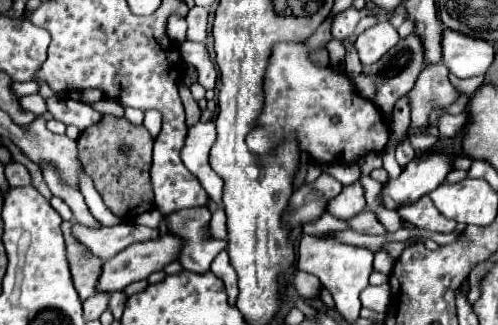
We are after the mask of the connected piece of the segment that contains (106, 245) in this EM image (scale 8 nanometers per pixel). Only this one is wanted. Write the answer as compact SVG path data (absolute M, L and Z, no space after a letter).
M73 224L73 232L79 242L89 246L89 250L93 250L103 260L113 258L117 252L121 252L133 242L157 238L157 230L139 224L119 224L111 228L103 226L99 230L87 230L85 226Z

